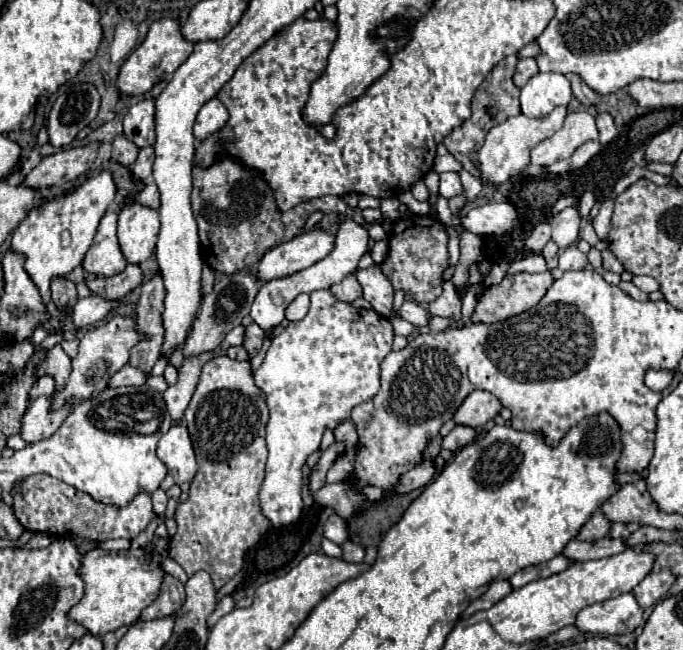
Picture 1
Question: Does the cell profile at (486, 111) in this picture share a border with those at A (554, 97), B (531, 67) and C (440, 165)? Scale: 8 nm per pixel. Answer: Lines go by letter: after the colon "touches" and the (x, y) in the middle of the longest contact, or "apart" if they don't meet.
A: touches (519, 98)
B: touches (514, 73)
C: touches (455, 158)

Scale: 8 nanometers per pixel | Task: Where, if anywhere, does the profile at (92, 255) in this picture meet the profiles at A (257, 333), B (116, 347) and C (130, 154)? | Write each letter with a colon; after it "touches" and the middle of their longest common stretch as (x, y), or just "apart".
A: apart
B: apart
C: apart

